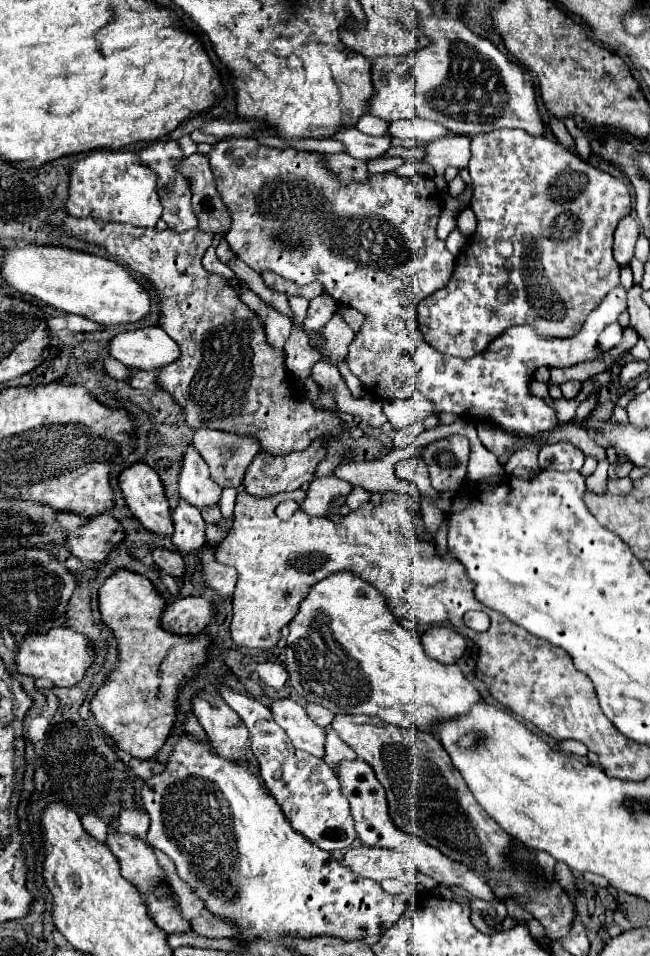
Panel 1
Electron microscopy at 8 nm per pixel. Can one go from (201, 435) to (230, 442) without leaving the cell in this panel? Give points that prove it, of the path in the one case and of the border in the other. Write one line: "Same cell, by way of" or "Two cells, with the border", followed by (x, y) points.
Same cell, by way of (216, 441)

